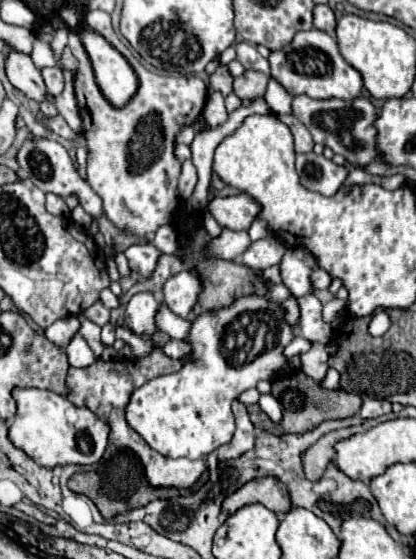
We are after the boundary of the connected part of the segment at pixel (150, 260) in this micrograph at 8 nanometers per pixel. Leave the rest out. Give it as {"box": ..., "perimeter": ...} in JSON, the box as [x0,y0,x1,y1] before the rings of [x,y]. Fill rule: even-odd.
{"box":[125,244,161,278],"perimeter":[[[133,244],[125,250],[125,256],[129,260],[131,270],[139,272],[143,278],[151,278],[157,260],[161,258],[161,250],[157,250],[153,244]]]}

